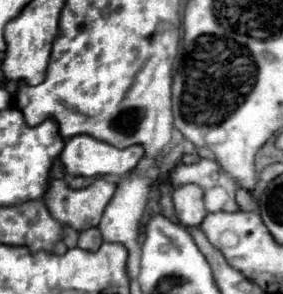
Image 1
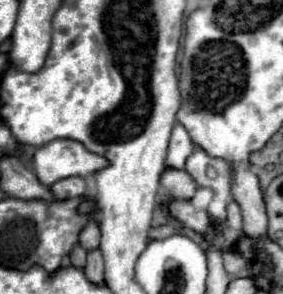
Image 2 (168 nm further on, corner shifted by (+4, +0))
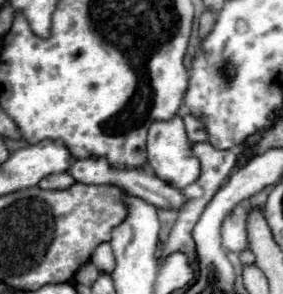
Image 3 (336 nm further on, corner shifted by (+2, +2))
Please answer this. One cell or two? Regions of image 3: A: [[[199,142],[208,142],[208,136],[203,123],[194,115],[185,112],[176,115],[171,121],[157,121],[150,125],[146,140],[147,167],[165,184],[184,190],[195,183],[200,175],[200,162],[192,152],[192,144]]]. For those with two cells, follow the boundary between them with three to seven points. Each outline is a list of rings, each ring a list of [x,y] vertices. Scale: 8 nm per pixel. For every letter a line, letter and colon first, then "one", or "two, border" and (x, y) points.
A: two, border (182, 115), (181, 119), (186, 139), (191, 144)

